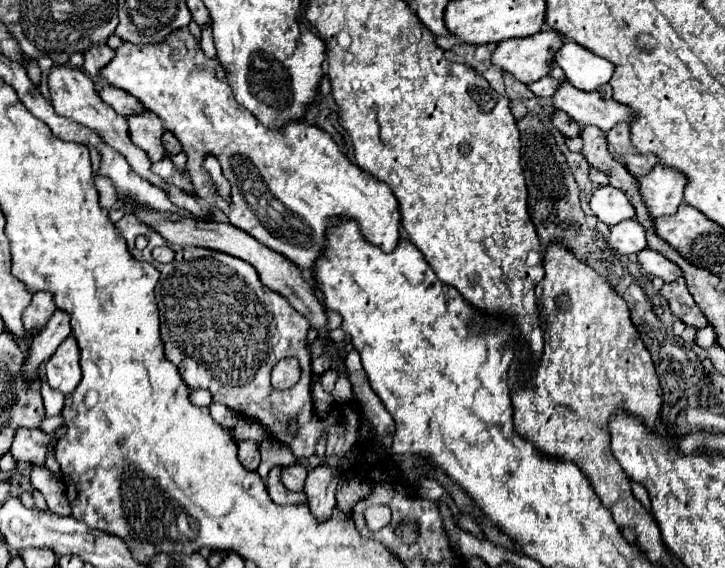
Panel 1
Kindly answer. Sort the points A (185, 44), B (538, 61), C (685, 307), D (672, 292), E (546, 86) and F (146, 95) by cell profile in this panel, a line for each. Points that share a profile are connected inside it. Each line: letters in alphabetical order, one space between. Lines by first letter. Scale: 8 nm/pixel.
A F
B
C D
E

